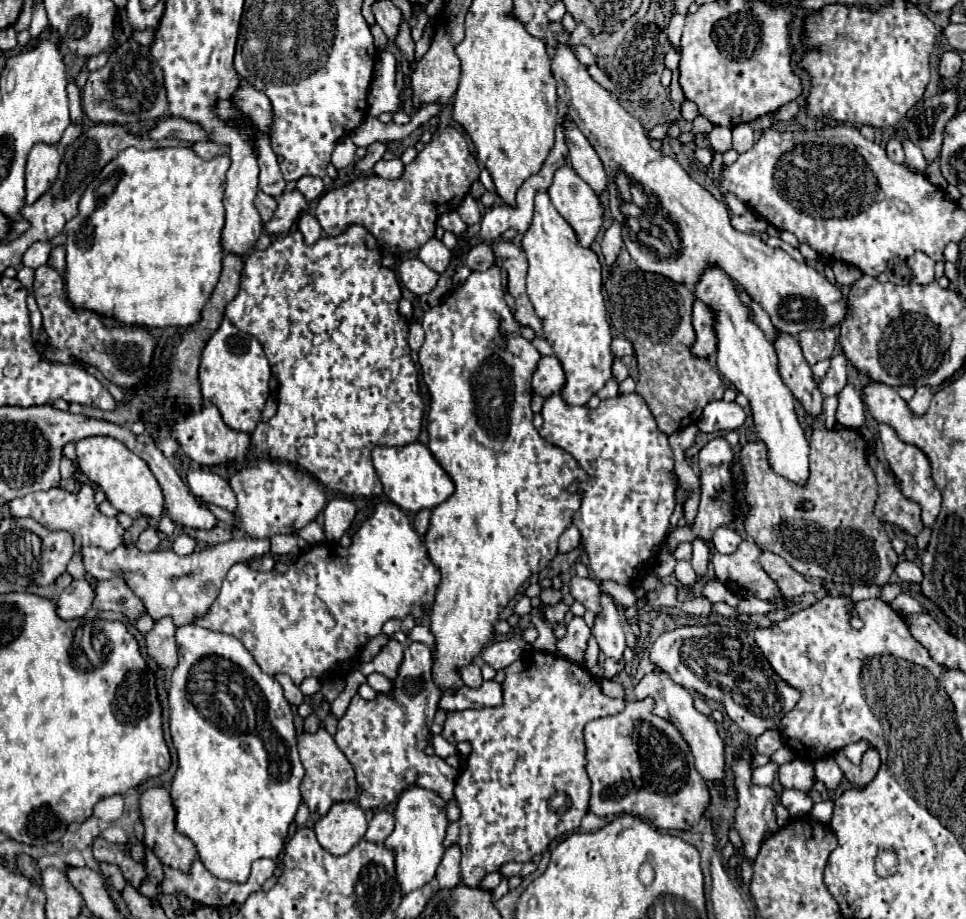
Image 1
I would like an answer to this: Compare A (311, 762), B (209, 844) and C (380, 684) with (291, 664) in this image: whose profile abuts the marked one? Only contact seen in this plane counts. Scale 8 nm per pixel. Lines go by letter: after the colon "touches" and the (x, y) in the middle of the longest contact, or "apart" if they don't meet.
A: apart
B: touches (241, 642)
C: apart

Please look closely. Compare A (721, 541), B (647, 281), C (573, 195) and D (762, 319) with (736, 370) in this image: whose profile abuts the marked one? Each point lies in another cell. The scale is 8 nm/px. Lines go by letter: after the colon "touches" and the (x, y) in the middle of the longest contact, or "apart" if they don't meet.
A: apart
B: touches (722, 377)
C: apart
D: touches (759, 326)

